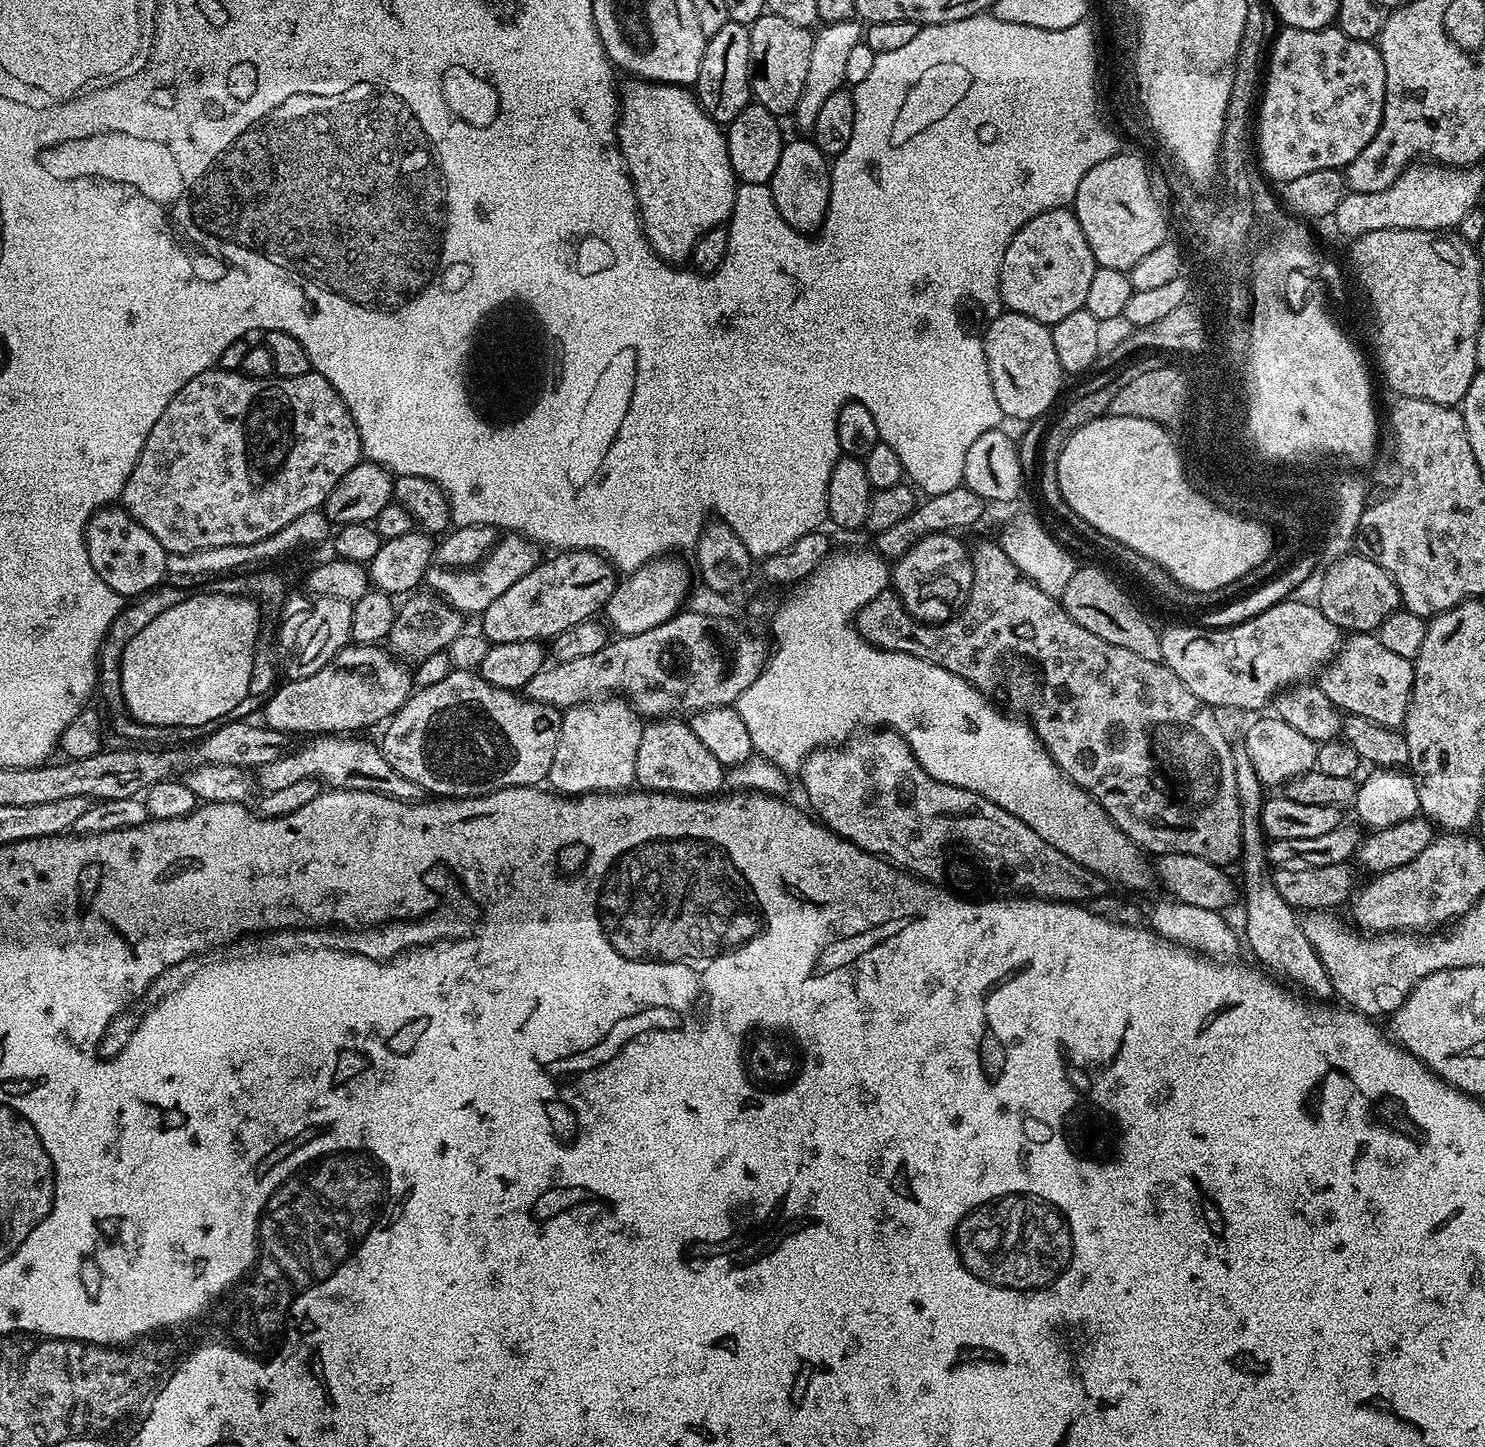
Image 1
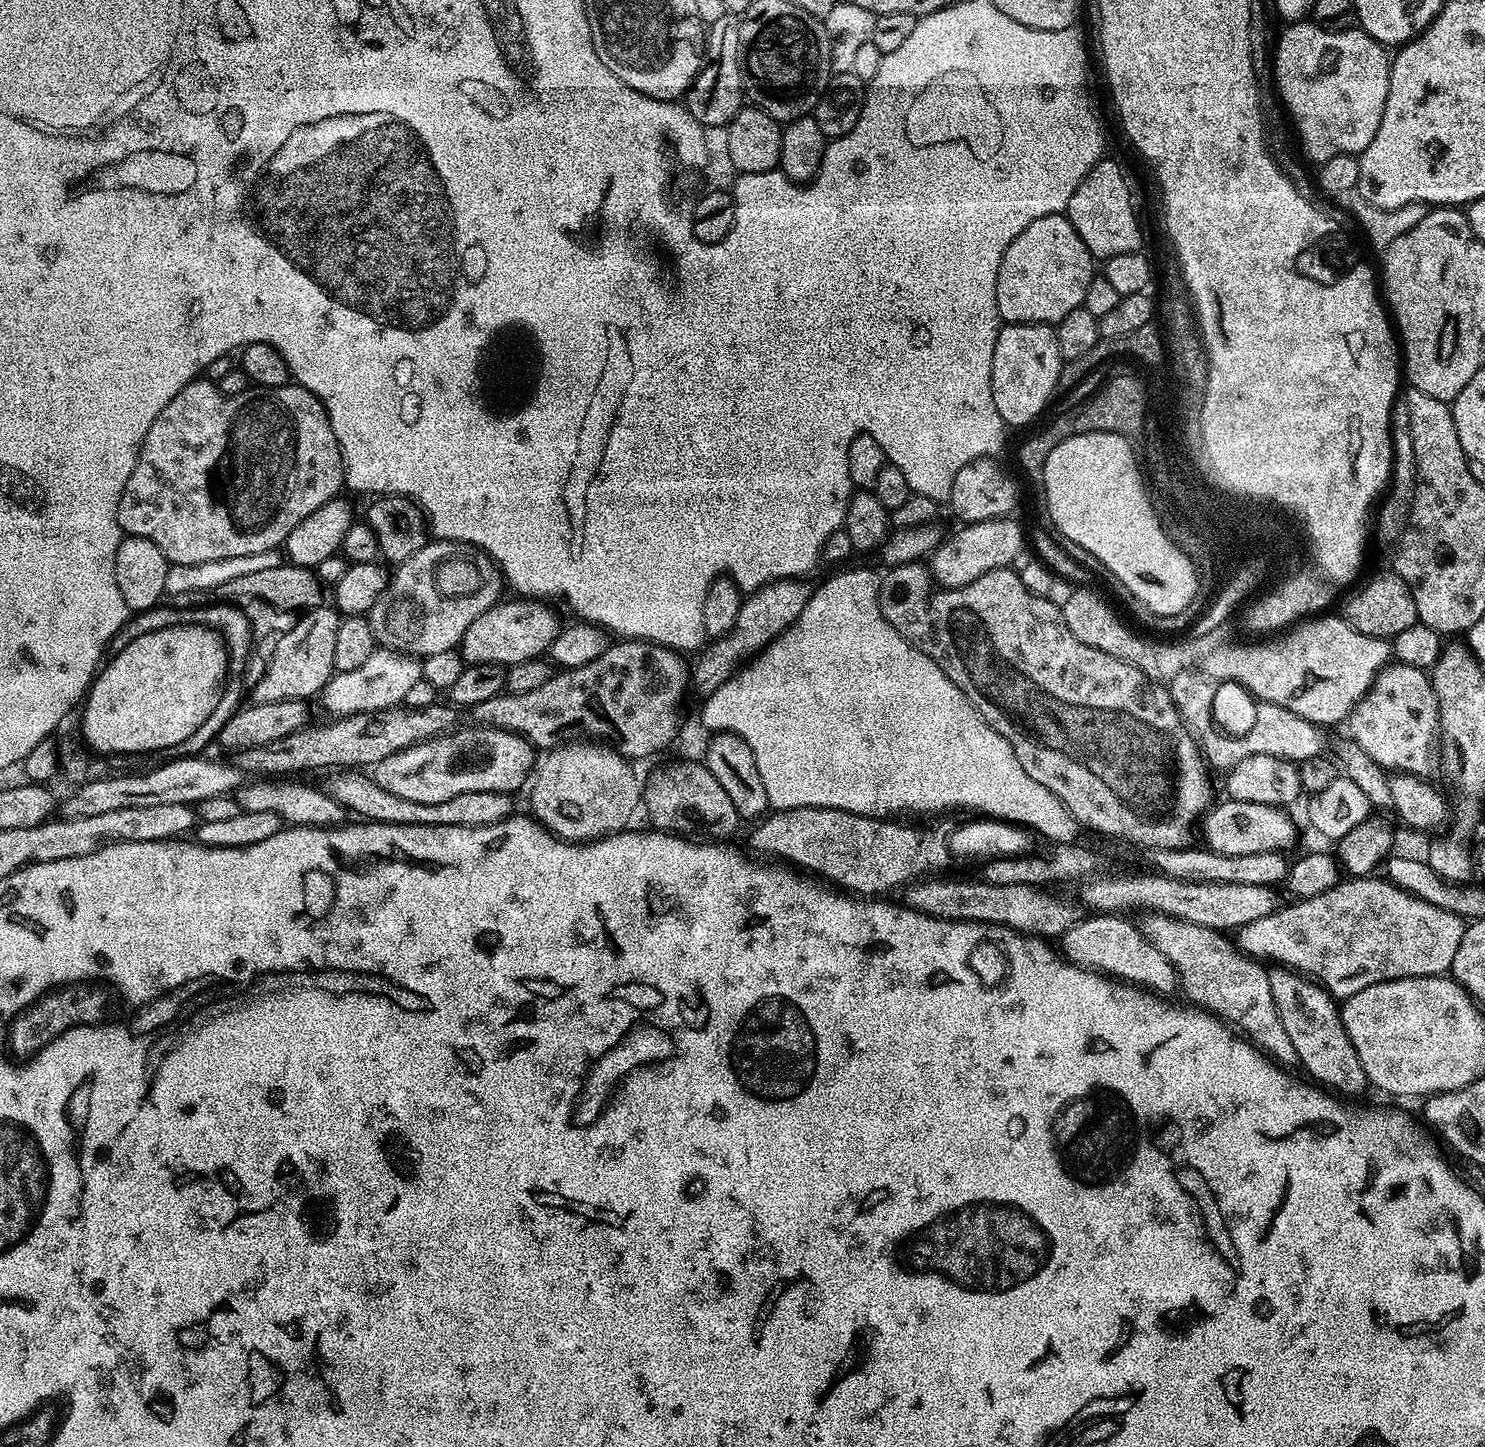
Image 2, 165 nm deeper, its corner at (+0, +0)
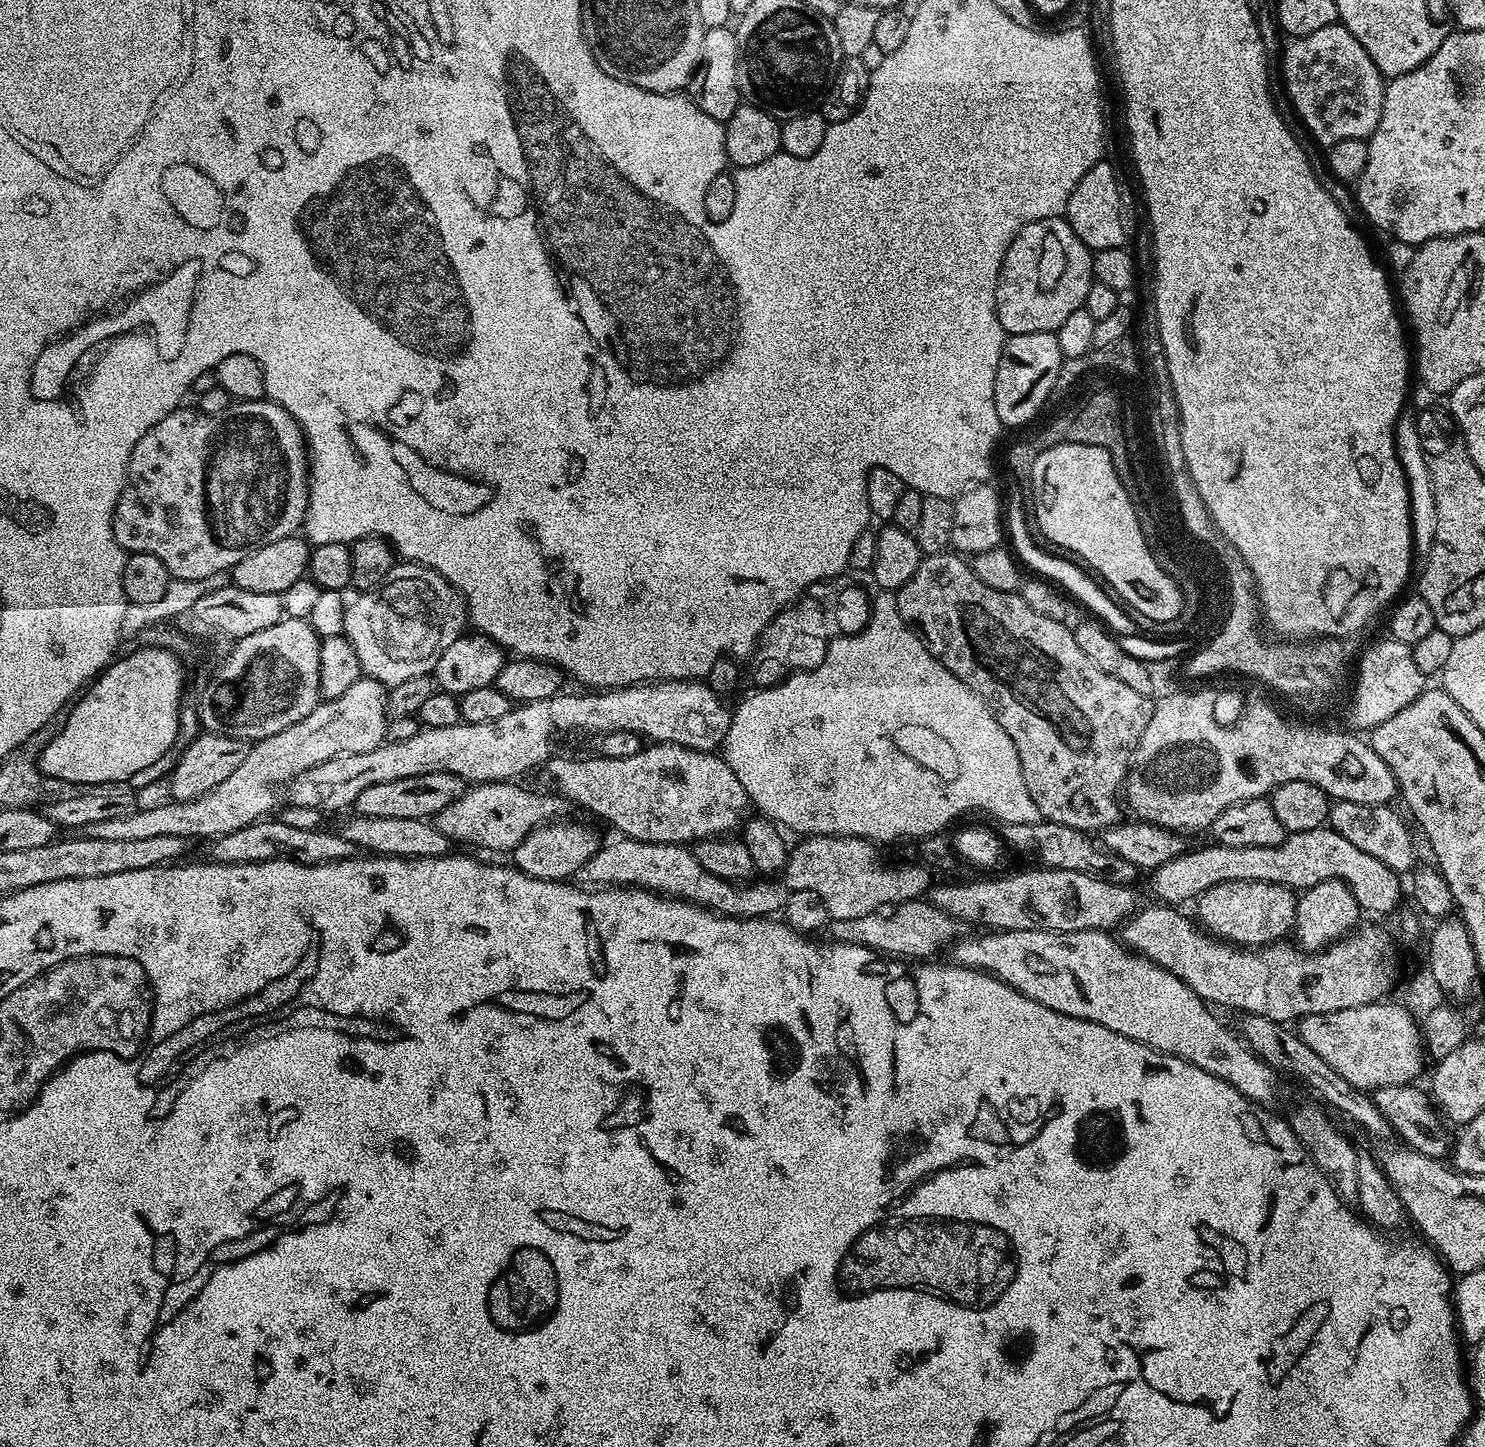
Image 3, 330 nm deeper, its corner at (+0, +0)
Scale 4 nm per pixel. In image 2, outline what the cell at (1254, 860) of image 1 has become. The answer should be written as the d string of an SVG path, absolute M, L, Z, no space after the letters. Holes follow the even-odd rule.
M1284 968L1269 971L1268 977L1278 1018L1294 1046L1299 1067L1304 1067L1321 1089L1337 1097L1360 1096L1369 1091L1366 1070L1362 1070L1362 1062L1358 1062L1358 1054L1342 1026L1337 1001L1331 994L1319 983Z

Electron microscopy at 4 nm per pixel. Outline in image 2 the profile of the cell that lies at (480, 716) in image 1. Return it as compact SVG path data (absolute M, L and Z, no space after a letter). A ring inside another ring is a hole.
M471 726L472 728L457 727L451 732L446 732L442 736L435 736L433 740L427 740L421 744L402 750L398 754L390 754L390 758L382 758L382 762L378 762L370 772L372 780L378 786L382 786L382 790L386 790L386 794L398 794L398 798L406 798L406 802L422 802L423 804L433 804L434 802L446 802L450 798L458 798L458 794L486 794L487 792L507 792L515 793L515 788L525 787L526 781L529 779L530 773L534 768L534 749L523 736L516 736L512 732L506 732L500 728L482 728L479 726Z

